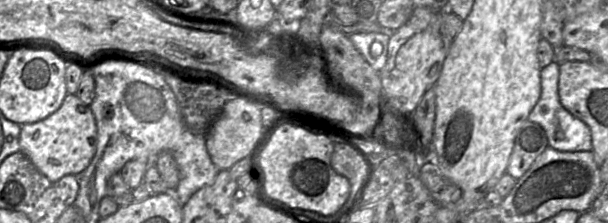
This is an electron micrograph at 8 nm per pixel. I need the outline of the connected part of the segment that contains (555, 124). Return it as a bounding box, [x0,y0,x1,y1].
[528,61,592,152]

